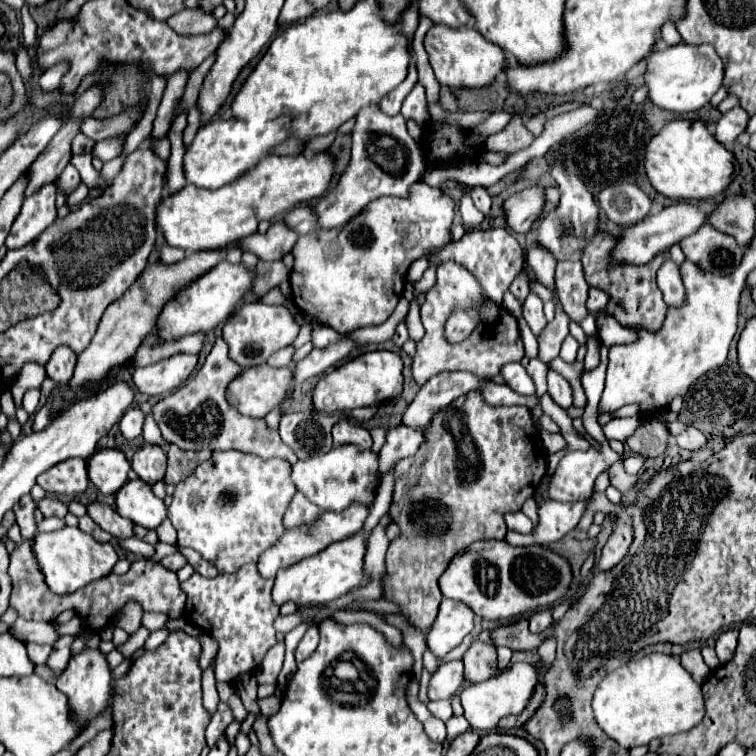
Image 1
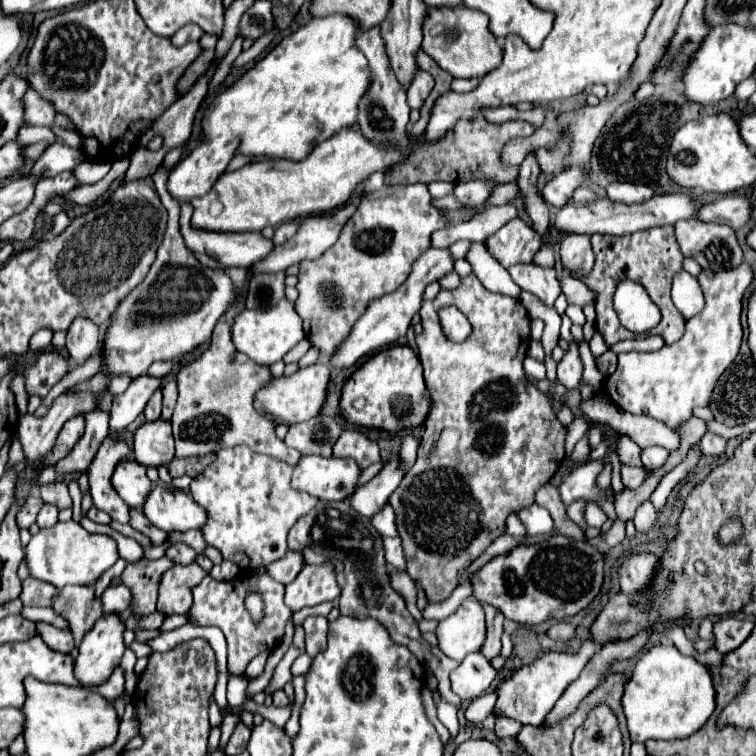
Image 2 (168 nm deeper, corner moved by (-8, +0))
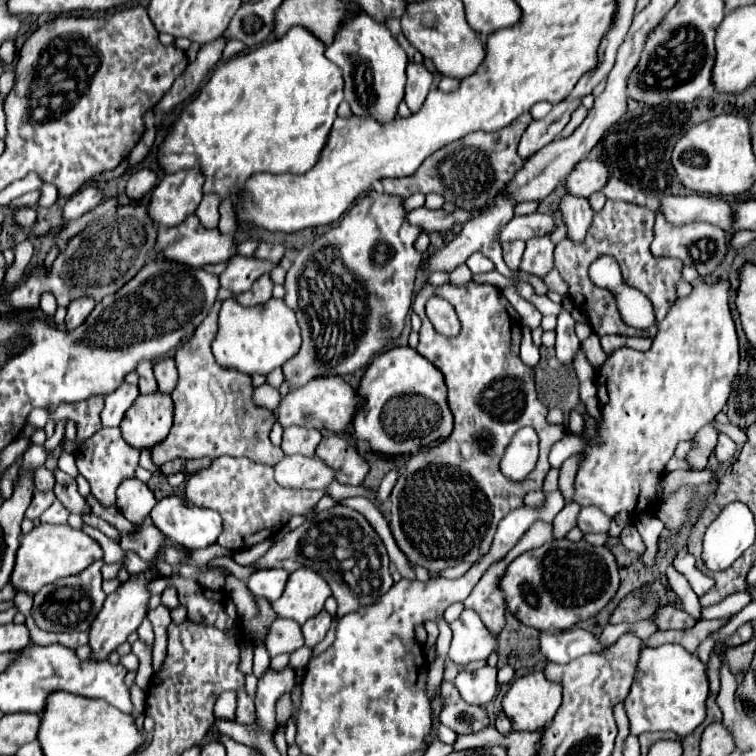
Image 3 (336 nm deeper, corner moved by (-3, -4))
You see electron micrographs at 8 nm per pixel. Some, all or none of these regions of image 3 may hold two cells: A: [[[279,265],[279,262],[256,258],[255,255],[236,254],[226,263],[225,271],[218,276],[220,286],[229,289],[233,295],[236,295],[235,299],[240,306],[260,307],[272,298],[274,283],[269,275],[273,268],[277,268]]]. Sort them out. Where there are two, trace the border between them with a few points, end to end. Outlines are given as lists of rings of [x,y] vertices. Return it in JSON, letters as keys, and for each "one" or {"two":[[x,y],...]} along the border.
{"A":{"two":[[268,275],[263,274],[248,289],[236,295]]}}

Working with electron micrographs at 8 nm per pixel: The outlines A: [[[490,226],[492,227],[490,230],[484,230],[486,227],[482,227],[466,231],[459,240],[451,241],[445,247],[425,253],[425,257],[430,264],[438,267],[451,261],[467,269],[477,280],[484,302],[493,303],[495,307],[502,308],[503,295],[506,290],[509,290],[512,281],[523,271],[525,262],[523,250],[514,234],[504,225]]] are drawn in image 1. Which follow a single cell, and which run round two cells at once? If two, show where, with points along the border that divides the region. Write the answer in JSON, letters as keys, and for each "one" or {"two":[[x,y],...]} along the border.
{"A":"one"}

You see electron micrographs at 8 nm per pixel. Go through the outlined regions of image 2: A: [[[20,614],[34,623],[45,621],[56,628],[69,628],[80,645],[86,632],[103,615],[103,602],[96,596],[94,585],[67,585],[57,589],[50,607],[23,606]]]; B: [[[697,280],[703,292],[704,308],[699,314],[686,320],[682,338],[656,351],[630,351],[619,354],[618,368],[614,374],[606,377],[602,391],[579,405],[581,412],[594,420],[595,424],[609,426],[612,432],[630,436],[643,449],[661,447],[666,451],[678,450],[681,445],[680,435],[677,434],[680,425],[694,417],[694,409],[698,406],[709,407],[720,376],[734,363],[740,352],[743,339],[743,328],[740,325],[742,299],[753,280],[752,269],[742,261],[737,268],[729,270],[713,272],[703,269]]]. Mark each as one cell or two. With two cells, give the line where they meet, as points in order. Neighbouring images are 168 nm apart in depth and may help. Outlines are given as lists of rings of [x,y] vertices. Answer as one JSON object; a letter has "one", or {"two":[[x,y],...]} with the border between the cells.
{"A":{"two":[[49,607],[60,616],[69,627]]},"B":{"two":[[601,392],[623,409],[658,419],[676,431]]}}

